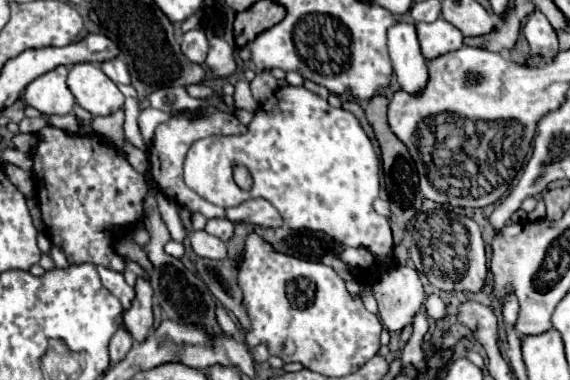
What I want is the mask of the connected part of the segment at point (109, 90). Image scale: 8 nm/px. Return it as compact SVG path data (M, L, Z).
M76 63L68 73L68 87L74 93L78 105L92 115L112 115L124 105L124 95L118 91L118 87L102 73L102 69L94 63Z

